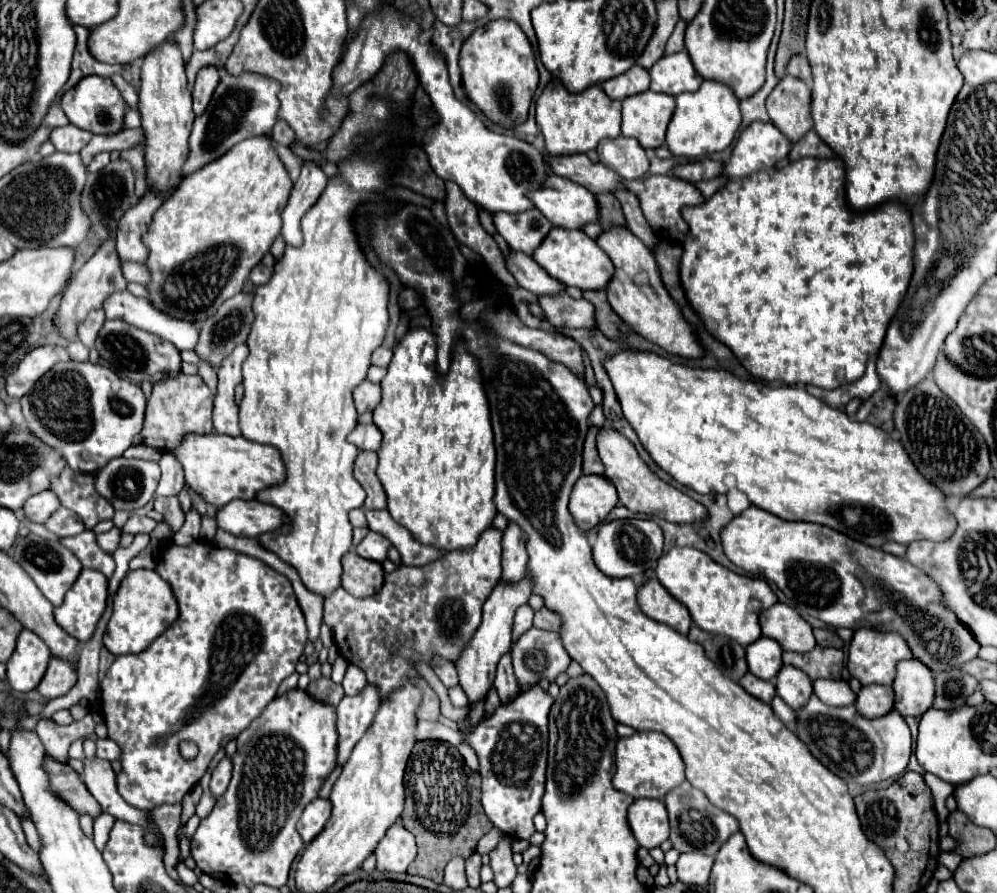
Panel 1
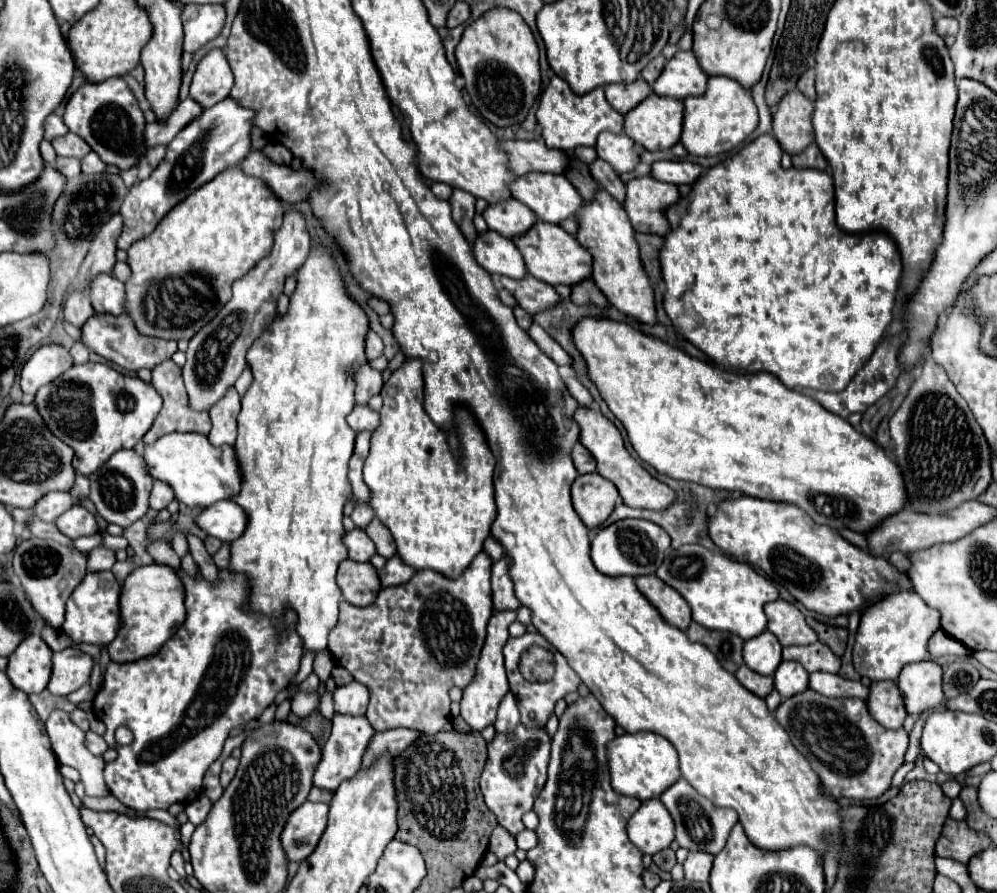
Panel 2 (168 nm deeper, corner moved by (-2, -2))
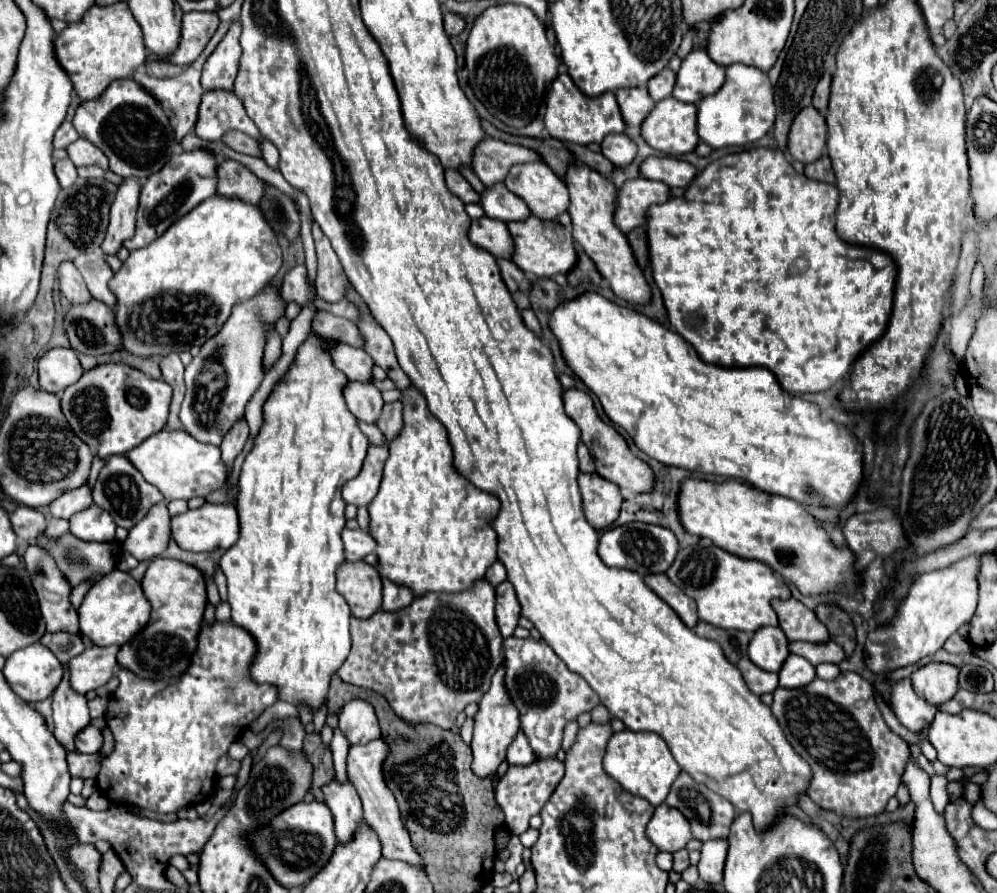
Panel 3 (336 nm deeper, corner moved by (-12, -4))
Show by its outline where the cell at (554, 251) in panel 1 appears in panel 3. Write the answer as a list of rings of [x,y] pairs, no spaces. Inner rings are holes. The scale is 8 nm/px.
[[[530,215],[524,221],[508,223],[510,237],[514,241],[512,261],[532,277],[552,277],[556,273],[568,273],[576,265],[576,251],[572,243],[572,233],[566,231],[558,221],[542,221]]]

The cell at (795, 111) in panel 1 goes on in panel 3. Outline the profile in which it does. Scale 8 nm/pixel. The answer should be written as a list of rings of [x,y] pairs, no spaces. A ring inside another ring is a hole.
[[[804,107],[792,123],[788,135],[788,153],[792,159],[808,165],[826,151],[826,121],[814,107]]]

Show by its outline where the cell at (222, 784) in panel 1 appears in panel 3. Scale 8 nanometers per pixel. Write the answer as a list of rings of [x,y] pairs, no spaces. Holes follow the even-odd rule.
[[[220,757],[216,763],[216,775],[226,777],[226,775],[236,775],[240,769],[240,763],[230,759],[230,757]]]

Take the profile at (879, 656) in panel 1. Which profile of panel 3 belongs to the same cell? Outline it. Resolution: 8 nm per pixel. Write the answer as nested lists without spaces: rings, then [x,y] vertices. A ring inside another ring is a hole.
[[[980,553],[968,555],[944,569],[924,573],[910,587],[908,597],[898,605],[890,625],[874,627],[864,645],[866,667],[874,673],[888,673],[918,663],[922,657],[942,649],[944,641],[956,633],[976,611]]]

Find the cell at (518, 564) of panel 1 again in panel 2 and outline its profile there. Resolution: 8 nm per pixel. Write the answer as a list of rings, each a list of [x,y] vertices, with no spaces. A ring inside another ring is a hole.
[[[504,555],[492,567],[492,601],[494,601],[494,609],[498,611],[520,607],[520,601],[514,595],[514,583],[508,573],[510,565],[512,563],[508,561],[508,555]]]

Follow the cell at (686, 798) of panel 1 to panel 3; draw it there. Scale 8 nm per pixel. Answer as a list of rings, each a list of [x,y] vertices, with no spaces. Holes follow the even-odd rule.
[[[680,771],[678,779],[670,787],[670,793],[666,797],[666,803],[670,807],[676,807],[678,811],[684,813],[684,817],[692,825],[694,839],[698,839],[698,841],[704,843],[704,841],[710,841],[710,839],[716,839],[716,837],[728,837],[730,825],[734,821],[734,807],[724,797],[712,793],[706,785],[696,783],[688,773]]]

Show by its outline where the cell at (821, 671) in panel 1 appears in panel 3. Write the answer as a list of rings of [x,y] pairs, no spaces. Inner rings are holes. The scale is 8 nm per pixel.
[[[794,641],[788,645],[788,649],[790,649],[790,653],[808,659],[812,665],[820,665],[820,663],[836,663],[838,665],[844,659],[844,649],[840,645],[836,645],[834,641],[826,641],[826,643]]]

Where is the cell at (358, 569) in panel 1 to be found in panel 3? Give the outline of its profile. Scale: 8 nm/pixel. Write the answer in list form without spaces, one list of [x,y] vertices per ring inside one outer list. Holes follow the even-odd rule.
[[[342,563],[338,569],[336,589],[346,597],[356,619],[372,617],[382,605],[382,579],[376,567],[358,563]]]

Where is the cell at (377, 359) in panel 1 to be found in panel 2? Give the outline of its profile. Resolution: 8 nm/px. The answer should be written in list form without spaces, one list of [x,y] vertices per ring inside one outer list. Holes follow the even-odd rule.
[[[370,331],[370,335],[366,335],[366,349],[368,349],[370,361],[384,355],[384,343],[382,343],[382,339],[374,331]]]

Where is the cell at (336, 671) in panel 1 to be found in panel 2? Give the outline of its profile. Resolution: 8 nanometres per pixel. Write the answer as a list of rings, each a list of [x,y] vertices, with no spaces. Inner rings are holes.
[[[334,713],[332,719],[332,735],[328,737],[326,745],[324,745],[324,753],[322,753],[322,761],[314,773],[314,785],[316,787],[324,787],[330,791],[336,791],[338,785],[344,779],[350,779],[362,765],[362,755],[366,751],[366,747],[370,745],[372,737],[376,735],[374,727],[370,725],[370,721],[366,717],[354,717],[354,715],[338,715]]]

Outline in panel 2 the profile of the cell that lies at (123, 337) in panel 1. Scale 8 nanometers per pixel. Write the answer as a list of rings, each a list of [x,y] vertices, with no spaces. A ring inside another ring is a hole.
[[[94,315],[94,319],[88,319],[86,327],[82,327],[82,343],[86,347],[90,347],[94,353],[98,353],[100,357],[120,365],[120,369],[124,369],[126,373],[134,375],[140,369],[154,369],[158,363],[170,359],[176,353],[176,341],[170,339],[158,339],[158,337],[150,337],[150,335],[142,335],[134,321],[128,315]]]

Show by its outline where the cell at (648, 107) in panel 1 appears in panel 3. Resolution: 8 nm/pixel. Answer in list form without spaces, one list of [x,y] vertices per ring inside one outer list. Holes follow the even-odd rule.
[[[668,97],[650,111],[642,123],[644,141],[668,155],[684,155],[696,149],[696,105]]]

